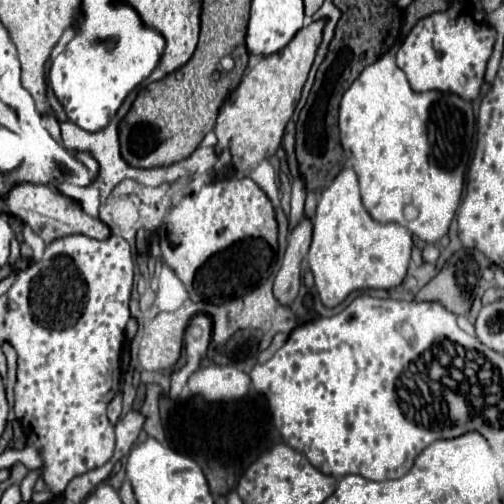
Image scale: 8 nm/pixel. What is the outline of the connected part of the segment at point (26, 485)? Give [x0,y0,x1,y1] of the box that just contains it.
[21,470,41,502]

